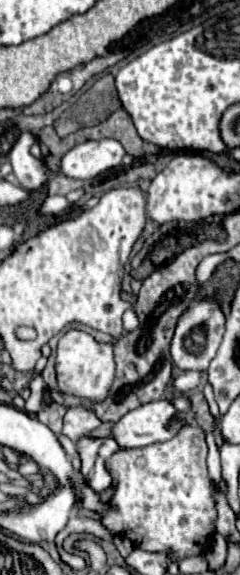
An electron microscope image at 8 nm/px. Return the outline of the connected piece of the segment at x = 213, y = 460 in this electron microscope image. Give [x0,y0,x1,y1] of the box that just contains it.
[208,446,220,484]

